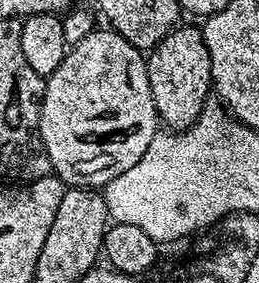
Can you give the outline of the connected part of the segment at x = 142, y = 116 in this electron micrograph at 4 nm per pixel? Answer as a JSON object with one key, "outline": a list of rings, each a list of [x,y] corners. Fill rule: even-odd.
{"outline":[[[94,30],[91,34],[87,34],[87,38],[83,38],[83,42],[72,45],[66,51],[63,62],[45,81],[45,97],[41,103],[41,146],[49,156],[55,175],[61,180],[62,184],[71,188],[104,189],[105,185],[111,182],[111,178],[123,174],[123,170],[131,170],[131,166],[135,166],[135,162],[139,162],[139,158],[143,158],[147,146],[151,146],[151,138],[159,130],[159,117],[155,110],[155,102],[153,101],[151,86],[145,69],[147,60],[142,49],[131,46],[131,42],[127,42],[127,38],[123,38],[117,32],[112,30],[104,31]]]}

